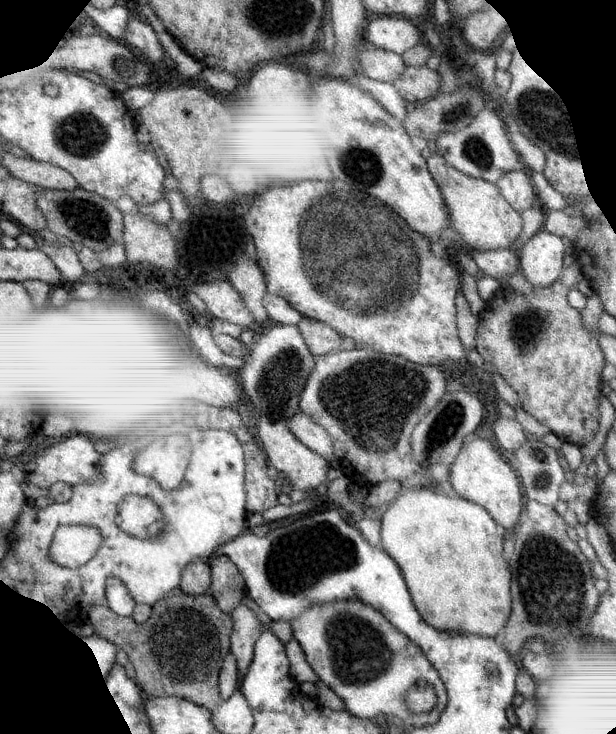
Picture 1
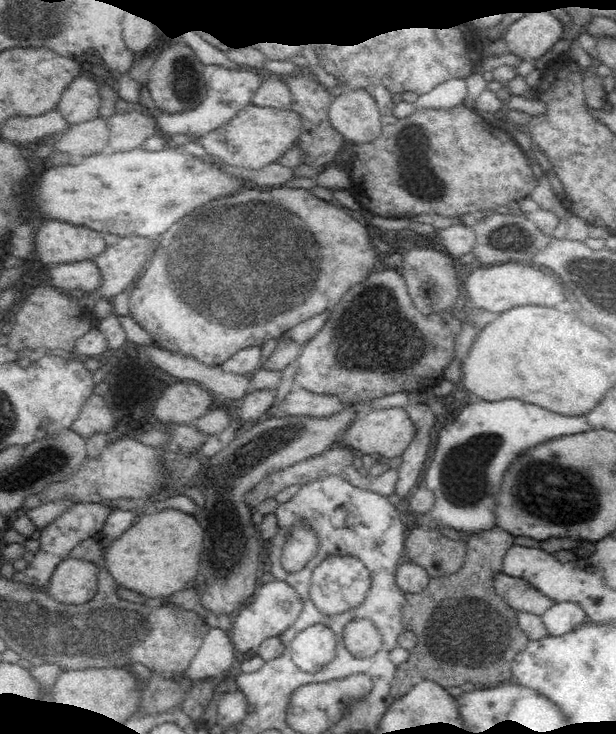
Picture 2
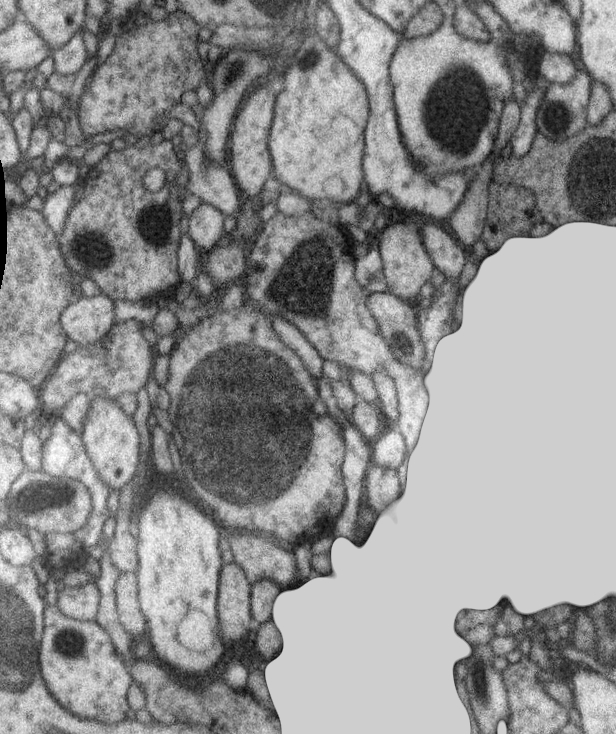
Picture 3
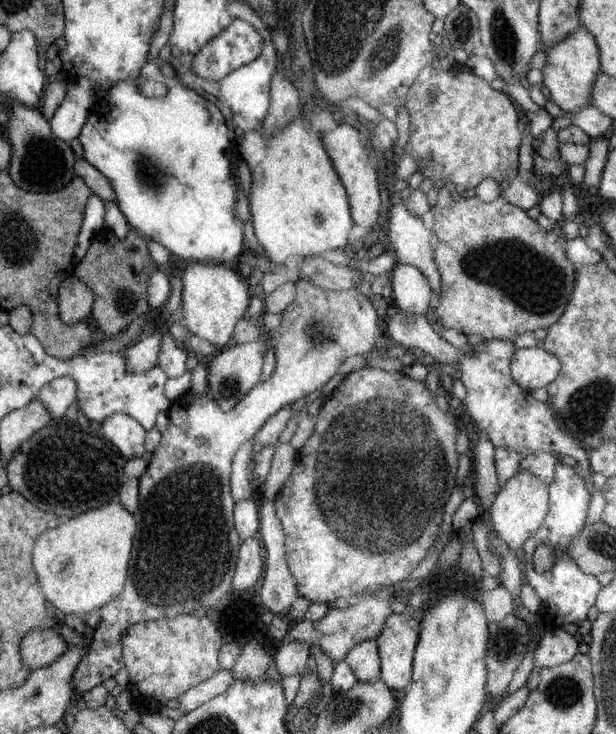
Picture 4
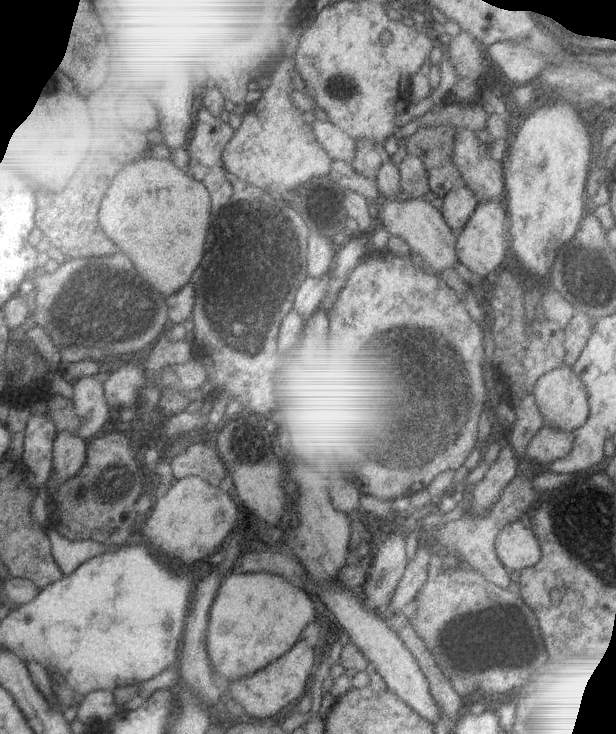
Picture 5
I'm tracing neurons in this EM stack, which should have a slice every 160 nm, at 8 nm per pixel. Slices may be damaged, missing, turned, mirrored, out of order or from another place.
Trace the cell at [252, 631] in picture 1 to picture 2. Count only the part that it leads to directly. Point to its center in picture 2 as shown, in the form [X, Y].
[521, 597]

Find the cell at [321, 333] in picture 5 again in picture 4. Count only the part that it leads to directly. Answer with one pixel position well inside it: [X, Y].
[283, 461]

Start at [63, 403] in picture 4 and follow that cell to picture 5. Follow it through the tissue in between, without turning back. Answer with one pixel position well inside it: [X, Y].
[93, 409]

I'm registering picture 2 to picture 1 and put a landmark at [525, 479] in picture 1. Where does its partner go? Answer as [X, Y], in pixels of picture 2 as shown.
[525, 254]

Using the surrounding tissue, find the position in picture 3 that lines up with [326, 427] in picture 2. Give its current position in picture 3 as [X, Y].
[402, 332]

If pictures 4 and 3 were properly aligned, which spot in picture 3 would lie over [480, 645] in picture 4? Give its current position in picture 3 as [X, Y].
[152, 598]

